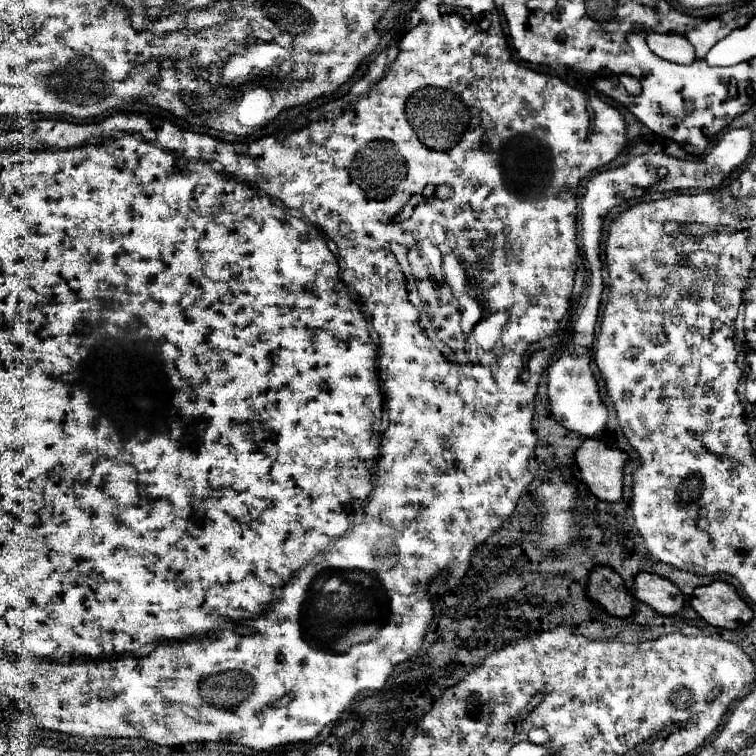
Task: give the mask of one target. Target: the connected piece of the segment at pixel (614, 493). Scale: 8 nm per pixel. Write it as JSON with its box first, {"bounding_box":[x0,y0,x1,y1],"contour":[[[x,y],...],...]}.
{"bounding_box":[576,439,628,501],"contour":[[[586,439],[576,451],[576,463],[582,471],[582,481],[602,501],[622,499],[622,477],[628,455],[600,439]]]}

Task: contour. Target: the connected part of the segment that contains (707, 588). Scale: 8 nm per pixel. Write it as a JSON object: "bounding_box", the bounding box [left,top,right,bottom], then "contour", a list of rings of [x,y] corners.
{"bounding_box":[690,581,752,629],"contour":[[[724,581],[696,587],[690,605],[706,623],[722,629],[736,629],[752,619],[752,609],[736,593],[736,587]]]}

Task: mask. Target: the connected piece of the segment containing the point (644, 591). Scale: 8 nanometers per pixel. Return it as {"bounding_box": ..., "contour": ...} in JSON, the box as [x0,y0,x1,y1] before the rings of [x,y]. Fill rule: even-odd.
{"bounding_box":[636,573,684,615],"contour":[[[640,573],[636,577],[636,599],[650,605],[660,615],[674,615],[684,607],[682,591],[670,581],[656,573]]]}

